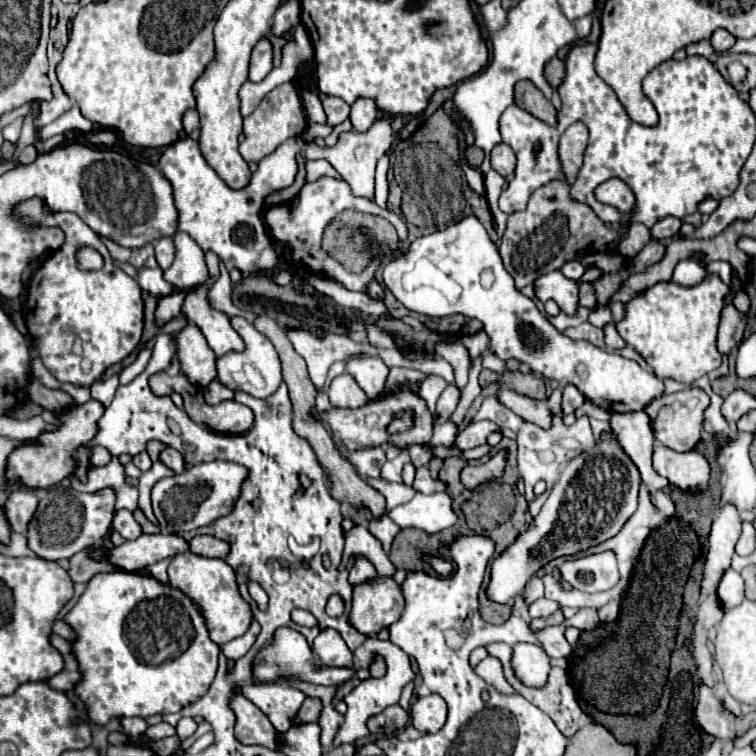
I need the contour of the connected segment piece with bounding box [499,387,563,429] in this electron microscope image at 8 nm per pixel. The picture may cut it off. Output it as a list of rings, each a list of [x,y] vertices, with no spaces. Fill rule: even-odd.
[[[507,387],[499,389],[499,401],[507,405],[511,411],[515,411],[525,421],[531,421],[539,425],[541,429],[549,429],[553,417],[563,417],[561,411],[561,389],[555,389],[545,399],[531,399],[521,393],[515,393]]]

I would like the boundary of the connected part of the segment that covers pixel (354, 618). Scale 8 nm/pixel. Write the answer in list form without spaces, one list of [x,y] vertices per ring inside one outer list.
[[[375,577],[353,587],[353,609],[349,621],[355,629],[373,637],[383,627],[399,619],[403,593],[393,577]]]

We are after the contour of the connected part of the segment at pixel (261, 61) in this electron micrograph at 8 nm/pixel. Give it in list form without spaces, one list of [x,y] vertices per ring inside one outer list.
[[[265,35],[253,47],[251,61],[249,61],[249,79],[253,83],[259,83],[267,77],[271,69],[273,69],[273,45],[269,41],[269,35]]]

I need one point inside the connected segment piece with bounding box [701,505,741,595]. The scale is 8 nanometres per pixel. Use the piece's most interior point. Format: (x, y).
(726, 529)

